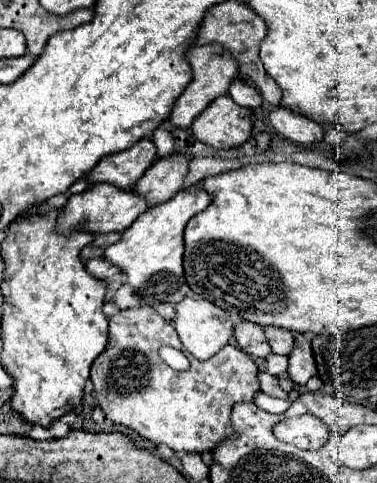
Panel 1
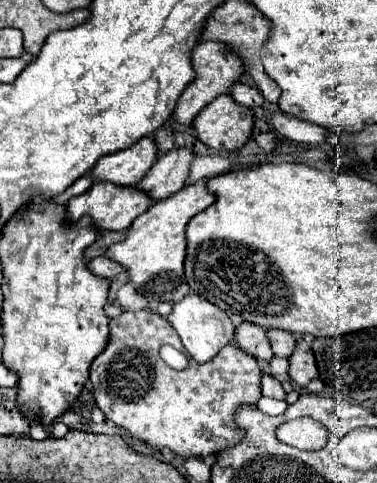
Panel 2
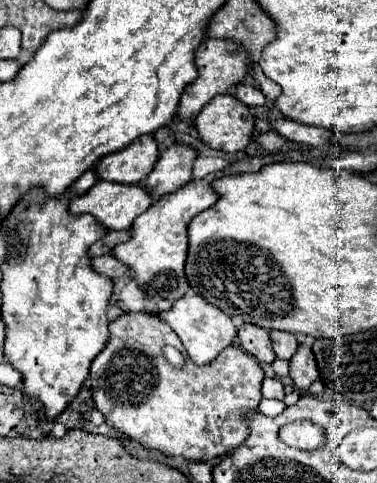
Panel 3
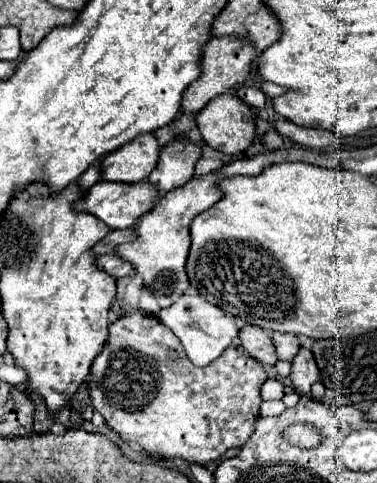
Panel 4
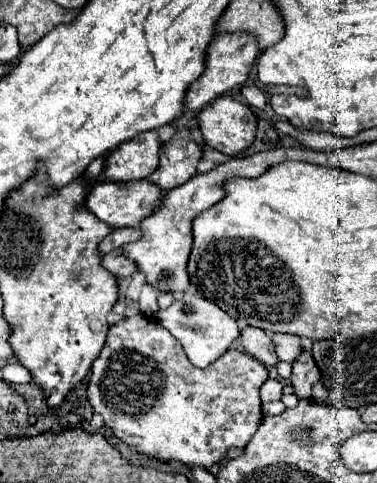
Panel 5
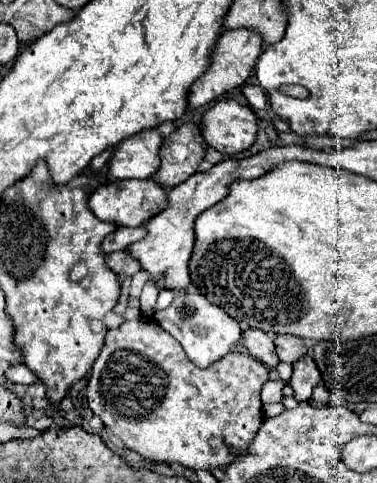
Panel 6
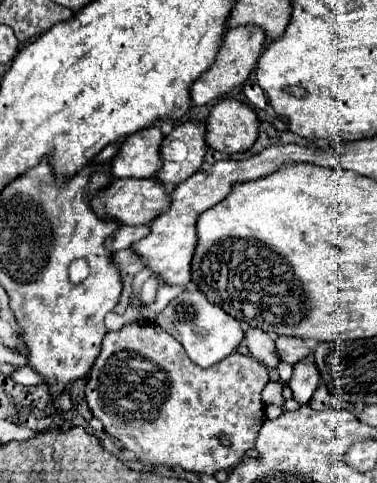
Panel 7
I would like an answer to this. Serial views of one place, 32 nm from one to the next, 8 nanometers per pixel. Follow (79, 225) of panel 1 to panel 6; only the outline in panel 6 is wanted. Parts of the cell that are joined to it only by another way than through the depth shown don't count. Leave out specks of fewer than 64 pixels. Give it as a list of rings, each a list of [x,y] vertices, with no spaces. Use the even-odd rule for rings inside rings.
[[[126,180],[100,184],[88,198],[88,208],[104,222],[116,226],[140,226],[144,220],[152,218],[166,204],[166,192],[154,180]]]

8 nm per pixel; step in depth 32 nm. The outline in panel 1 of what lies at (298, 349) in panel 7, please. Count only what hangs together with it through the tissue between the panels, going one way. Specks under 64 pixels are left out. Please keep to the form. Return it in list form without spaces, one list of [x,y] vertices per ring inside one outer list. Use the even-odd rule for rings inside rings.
[[[266,326],[264,334],[268,338],[268,344],[272,348],[272,352],[276,354],[286,354],[292,352],[292,344],[294,344],[294,334],[290,330],[284,328],[276,328],[276,326]]]

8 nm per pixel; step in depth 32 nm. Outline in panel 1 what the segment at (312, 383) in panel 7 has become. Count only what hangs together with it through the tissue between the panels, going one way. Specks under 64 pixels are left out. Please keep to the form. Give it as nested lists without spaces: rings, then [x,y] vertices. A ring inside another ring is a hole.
[[[296,334],[296,344],[294,350],[288,356],[288,376],[296,384],[306,384],[310,376],[316,374],[316,364],[312,358],[312,348],[310,342],[306,340],[304,334]]]

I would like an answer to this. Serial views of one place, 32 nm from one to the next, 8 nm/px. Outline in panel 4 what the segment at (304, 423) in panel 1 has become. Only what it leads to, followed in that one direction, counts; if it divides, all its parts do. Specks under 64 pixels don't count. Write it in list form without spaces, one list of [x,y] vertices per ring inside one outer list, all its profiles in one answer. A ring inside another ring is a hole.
[[[294,424],[288,428],[288,438],[290,438],[290,444],[294,446],[300,446],[300,448],[316,448],[320,444],[320,432],[318,428],[312,424]]]

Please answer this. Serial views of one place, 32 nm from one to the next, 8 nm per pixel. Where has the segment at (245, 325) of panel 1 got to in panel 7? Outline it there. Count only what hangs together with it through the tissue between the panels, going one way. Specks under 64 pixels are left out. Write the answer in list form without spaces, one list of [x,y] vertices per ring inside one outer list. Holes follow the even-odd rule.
[[[250,328],[244,334],[244,344],[248,348],[248,352],[262,362],[268,368],[276,368],[278,366],[278,356],[276,356],[276,348],[274,348],[274,338],[258,328]]]

